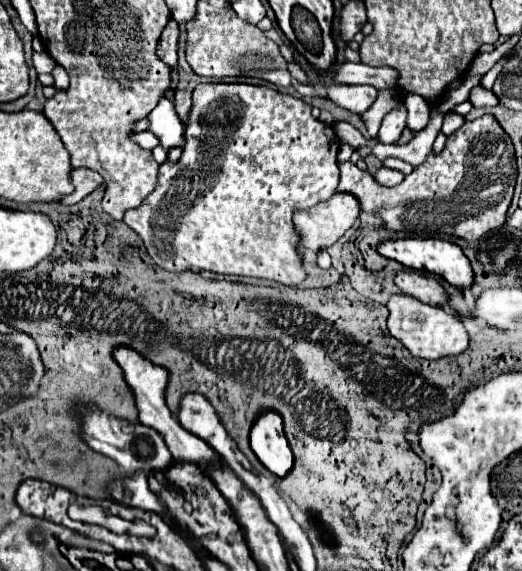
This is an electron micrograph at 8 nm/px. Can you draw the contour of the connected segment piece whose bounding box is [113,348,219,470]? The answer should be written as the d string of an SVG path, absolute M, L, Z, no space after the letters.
M115 348L113 352L115 360L119 362L119 366L125 372L125 380L127 384L133 388L135 392L135 400L137 400L137 408L139 408L139 420L143 426L155 428L163 440L167 442L169 452L173 454L175 460L179 462L195 462L199 464L203 470L207 470L207 464L219 464L219 454L207 446L205 442L201 442L201 438L189 434L169 412L167 404L165 404L165 386L167 386L167 370L161 366L151 364L147 358L143 358L141 354L137 354L135 350L129 348Z

